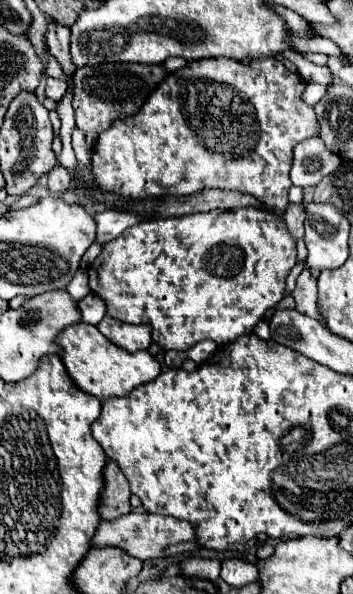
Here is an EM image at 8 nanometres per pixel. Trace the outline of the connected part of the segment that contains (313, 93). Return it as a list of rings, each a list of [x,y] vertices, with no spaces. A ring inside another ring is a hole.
[[[307,83],[307,87],[305,87],[305,91],[303,91],[303,95],[301,95],[301,99],[305,101],[305,105],[315,105],[323,95],[325,95],[325,91],[327,91],[327,87],[325,85],[317,85],[317,83]]]

